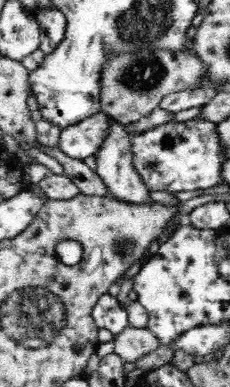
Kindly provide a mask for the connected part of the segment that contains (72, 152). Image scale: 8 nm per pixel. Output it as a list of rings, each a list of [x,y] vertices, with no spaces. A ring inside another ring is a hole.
[[[100,111],[76,124],[64,126],[56,140],[60,152],[80,160],[94,154],[104,138],[106,116]]]

